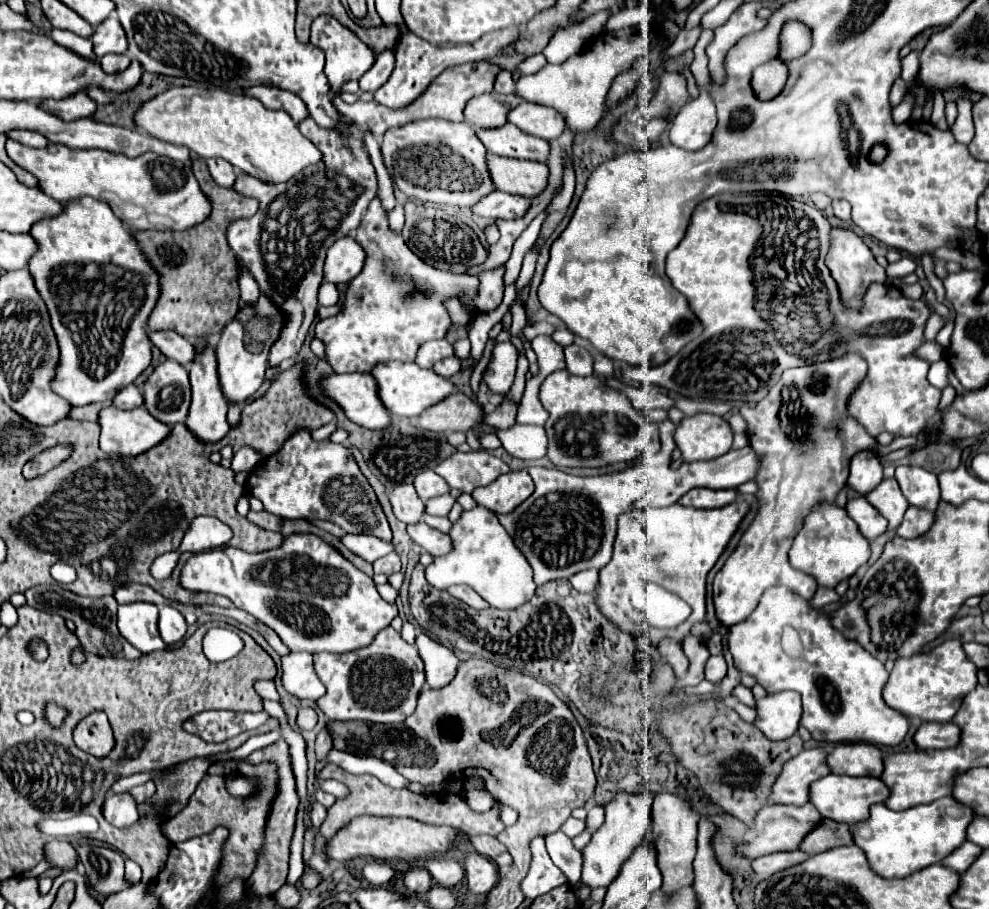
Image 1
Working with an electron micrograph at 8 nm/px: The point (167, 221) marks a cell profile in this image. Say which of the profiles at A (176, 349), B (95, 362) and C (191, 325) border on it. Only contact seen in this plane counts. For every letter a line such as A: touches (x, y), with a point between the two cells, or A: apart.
A: apart
B: touches (106, 203)
C: touches (191, 227)

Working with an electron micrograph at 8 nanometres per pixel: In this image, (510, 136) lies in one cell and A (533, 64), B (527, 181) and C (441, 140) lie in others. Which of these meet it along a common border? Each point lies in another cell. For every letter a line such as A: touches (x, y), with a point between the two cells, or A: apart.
A: apart
B: touches (515, 158)
C: touches (481, 140)

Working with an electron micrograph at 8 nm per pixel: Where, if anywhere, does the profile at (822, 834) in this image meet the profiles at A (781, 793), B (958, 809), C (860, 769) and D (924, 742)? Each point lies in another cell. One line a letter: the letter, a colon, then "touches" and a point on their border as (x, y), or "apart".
A: apart
B: touches (852, 834)
C: apart
D: apart

